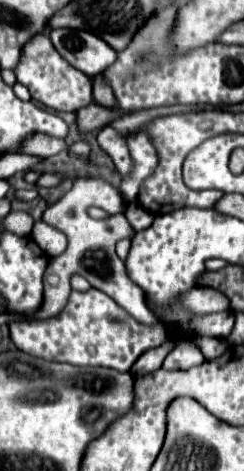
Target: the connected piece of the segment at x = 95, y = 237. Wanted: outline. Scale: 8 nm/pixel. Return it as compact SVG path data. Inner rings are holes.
M76 179L74 181L74 185L72 185L72 189L68 191L68 193L64 193L56 203L52 203L52 205L48 205L46 207L46 211L44 211L44 223L48 223L48 225L52 225L52 227L56 227L56 229L60 229L66 237L68 237L68 247L66 247L66 251L62 253L62 255L58 255L58 257L52 257L50 259L50 263L48 263L48 269L46 269L46 277L44 277L44 305L42 305L42 309L38 309L38 311L34 311L34 313L31 313L30 316L33 318L38 319L50 319L50 317L54 317L54 315L58 315L58 311L60 309L64 309L65 305L67 304L68 298L70 297L70 291L72 291L72 287L70 287L70 277L72 275L82 275L82 277L86 277L88 281L90 281L90 285L94 287L94 289L100 289L100 291L104 291L108 297L112 297L122 309L126 309L136 321L140 321L140 323L146 323L146 325L150 325L150 327L154 327L154 321L158 321L158 317L148 309L148 303L146 303L146 299L144 299L144 293L142 293L142 289L136 285L136 283L132 283L128 277L126 277L126 269L124 269L124 263L122 263L122 259L116 255L116 251L114 251L114 245L116 245L116 241L118 239L124 239L124 237L132 237L132 227L130 227L130 223L126 221L126 217L124 215L112 215L110 219L92 219L90 215L88 215L88 207L98 207L102 208L104 211L106 211L108 214L118 214L118 213L125 213L127 206L123 205L123 201L121 201L120 193L118 193L118 189L114 187L114 185L110 185L108 181L104 181L104 179Z

